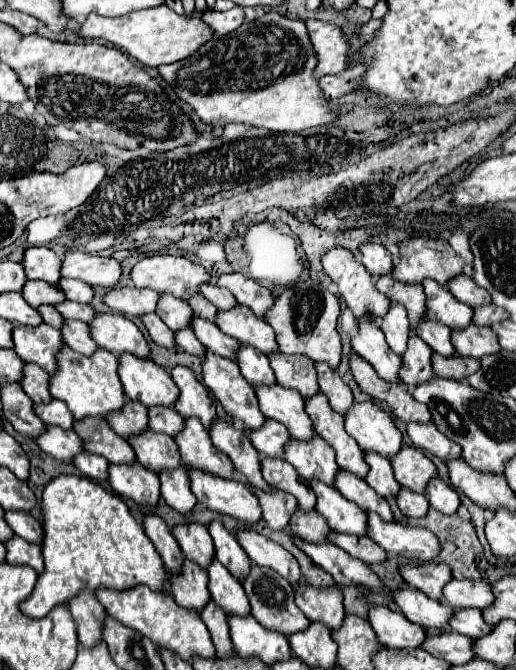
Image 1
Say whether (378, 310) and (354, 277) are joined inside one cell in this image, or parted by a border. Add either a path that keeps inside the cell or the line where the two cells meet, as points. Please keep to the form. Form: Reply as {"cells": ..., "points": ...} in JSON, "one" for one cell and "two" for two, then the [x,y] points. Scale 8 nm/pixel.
{"cells":"one","points":[[368,295]]}

